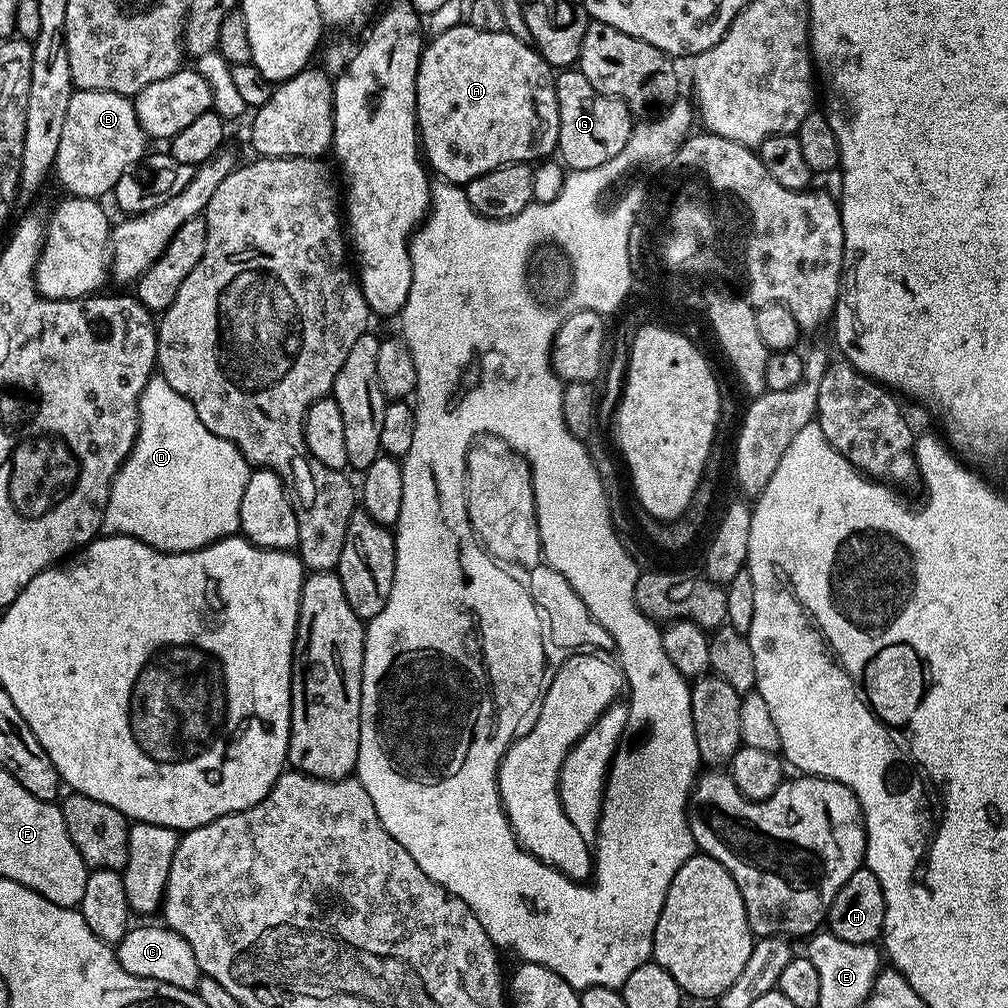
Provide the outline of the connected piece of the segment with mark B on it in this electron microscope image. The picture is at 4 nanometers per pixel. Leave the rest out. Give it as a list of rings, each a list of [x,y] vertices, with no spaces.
[[[102,90],[73,91],[70,106],[66,109],[66,119],[62,125],[62,138],[58,142],[58,154],[54,165],[54,180],[57,180],[68,196],[81,196],[87,200],[104,198],[116,187],[118,178],[129,170],[135,169],[135,164],[145,159],[149,151],[149,137],[144,135],[142,126],[138,122],[136,105],[131,99],[117,92],[103,92]]]

